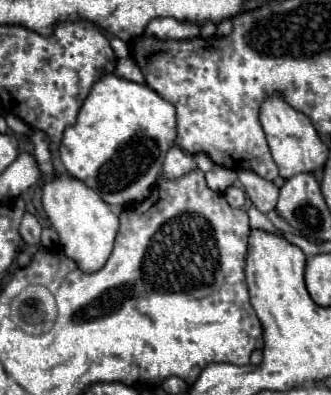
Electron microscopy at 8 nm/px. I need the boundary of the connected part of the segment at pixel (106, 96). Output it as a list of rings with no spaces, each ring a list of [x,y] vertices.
[[[103,75],[89,91],[81,105],[77,121],[63,131],[59,155],[65,171],[93,189],[105,203],[115,207],[133,207],[149,197],[169,147],[175,141],[175,107],[151,91],[147,85]]]

